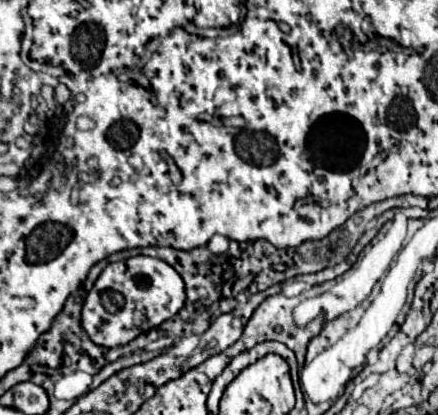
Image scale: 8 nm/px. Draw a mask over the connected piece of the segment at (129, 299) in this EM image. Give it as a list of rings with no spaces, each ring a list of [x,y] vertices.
[[[137,255],[127,261],[109,263],[93,289],[87,293],[81,309],[81,325],[93,343],[101,347],[119,347],[137,335],[171,319],[185,303],[185,285],[181,275],[161,259]]]

